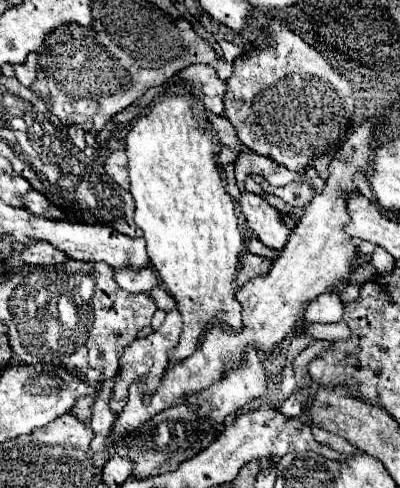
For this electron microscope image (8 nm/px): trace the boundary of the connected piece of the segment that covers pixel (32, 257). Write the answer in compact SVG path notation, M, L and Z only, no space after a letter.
M32 244L22 252L22 260L26 264L44 266L44 264L64 264L64 260L68 258L64 256L64 252L60 252L58 248L52 248L50 244Z

